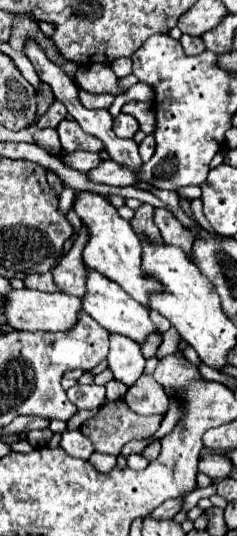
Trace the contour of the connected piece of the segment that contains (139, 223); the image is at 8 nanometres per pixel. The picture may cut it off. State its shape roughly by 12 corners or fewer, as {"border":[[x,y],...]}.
{"border":[[141,205],[135,211],[135,233],[147,233],[149,239],[161,241],[153,223],[153,207]]}

